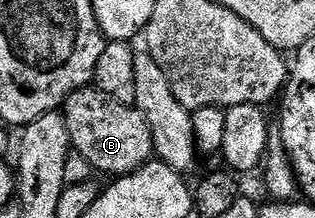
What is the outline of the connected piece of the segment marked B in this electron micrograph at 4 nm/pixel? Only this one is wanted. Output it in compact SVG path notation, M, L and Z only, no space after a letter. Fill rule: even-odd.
M91 85L74 91L66 98L64 114L73 150L84 156L95 172L103 171L109 177L121 177L151 162L154 155L152 129L146 115L137 106L116 101Z

